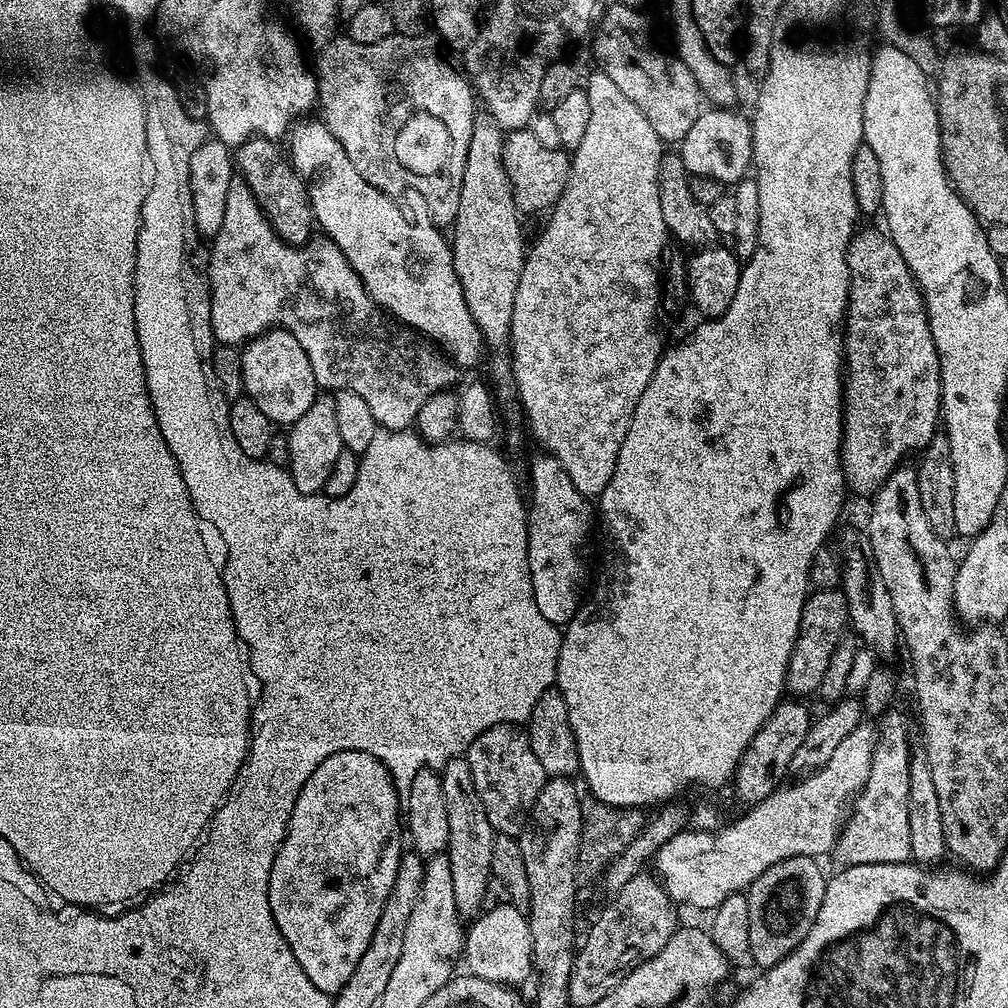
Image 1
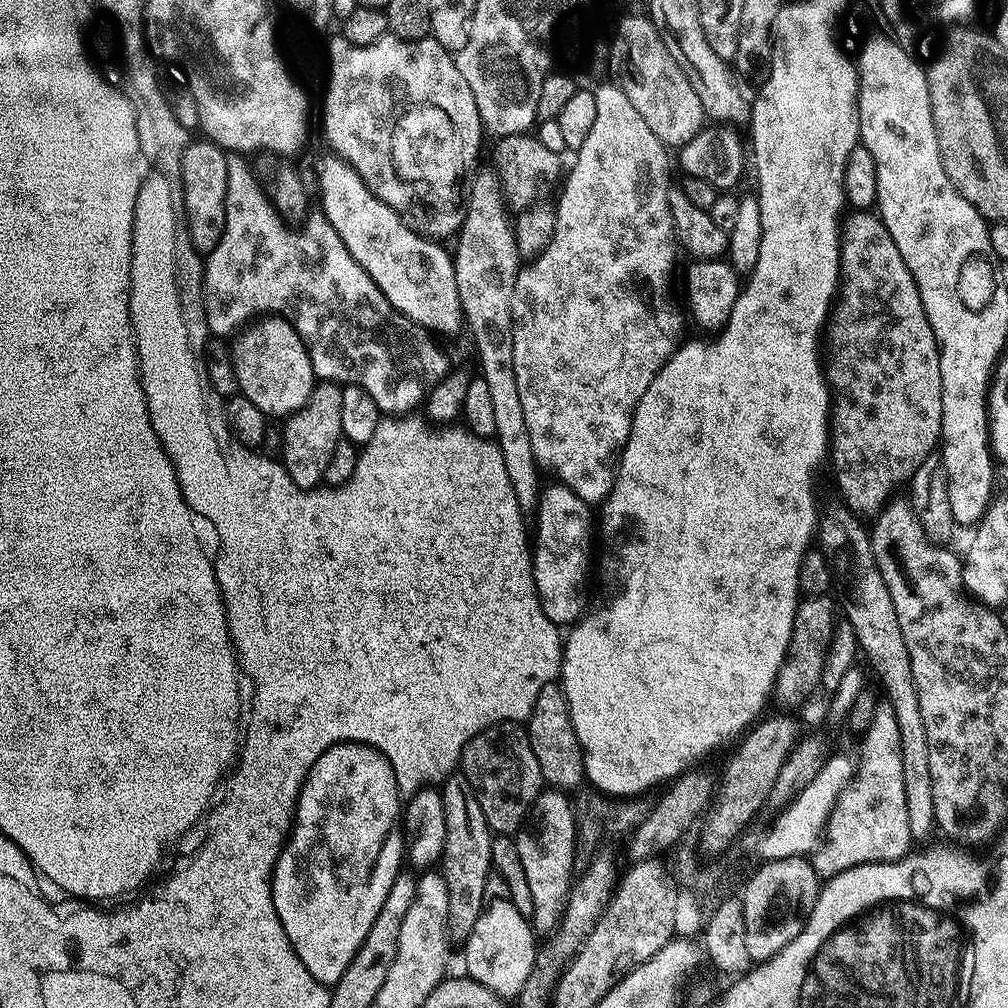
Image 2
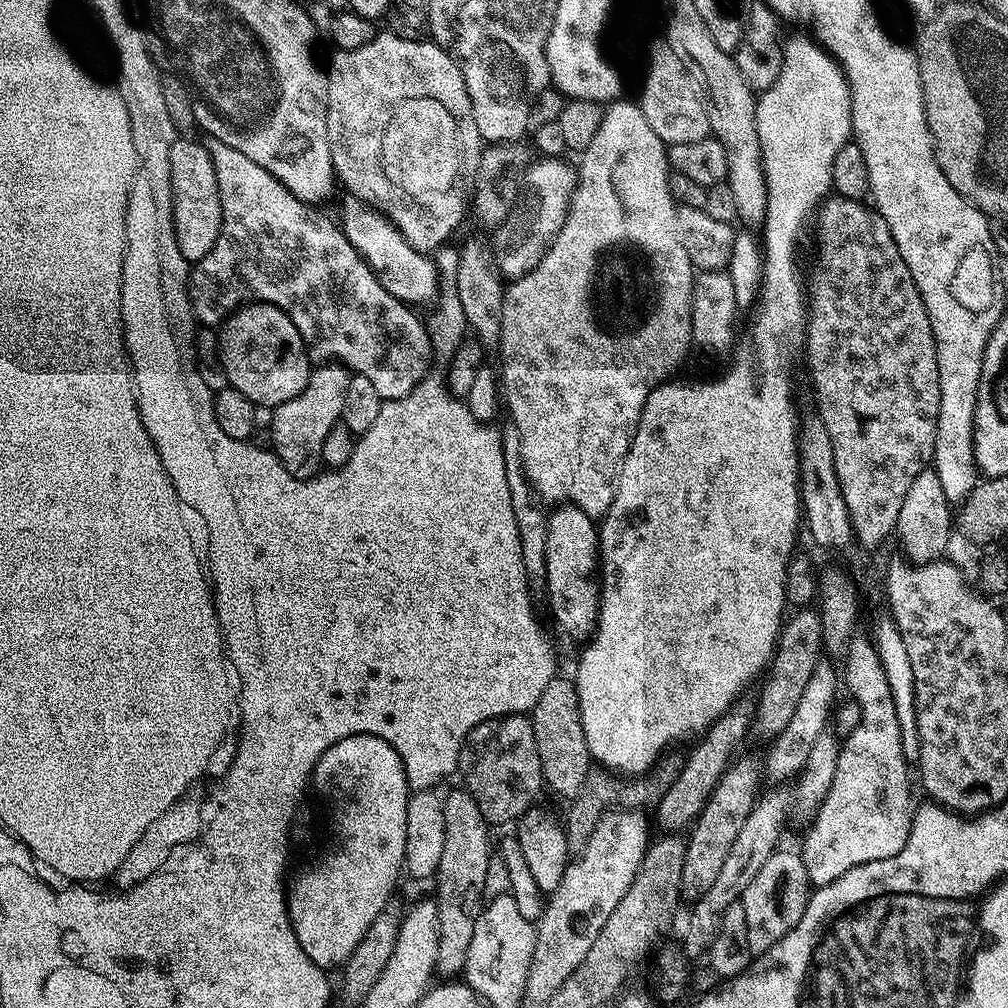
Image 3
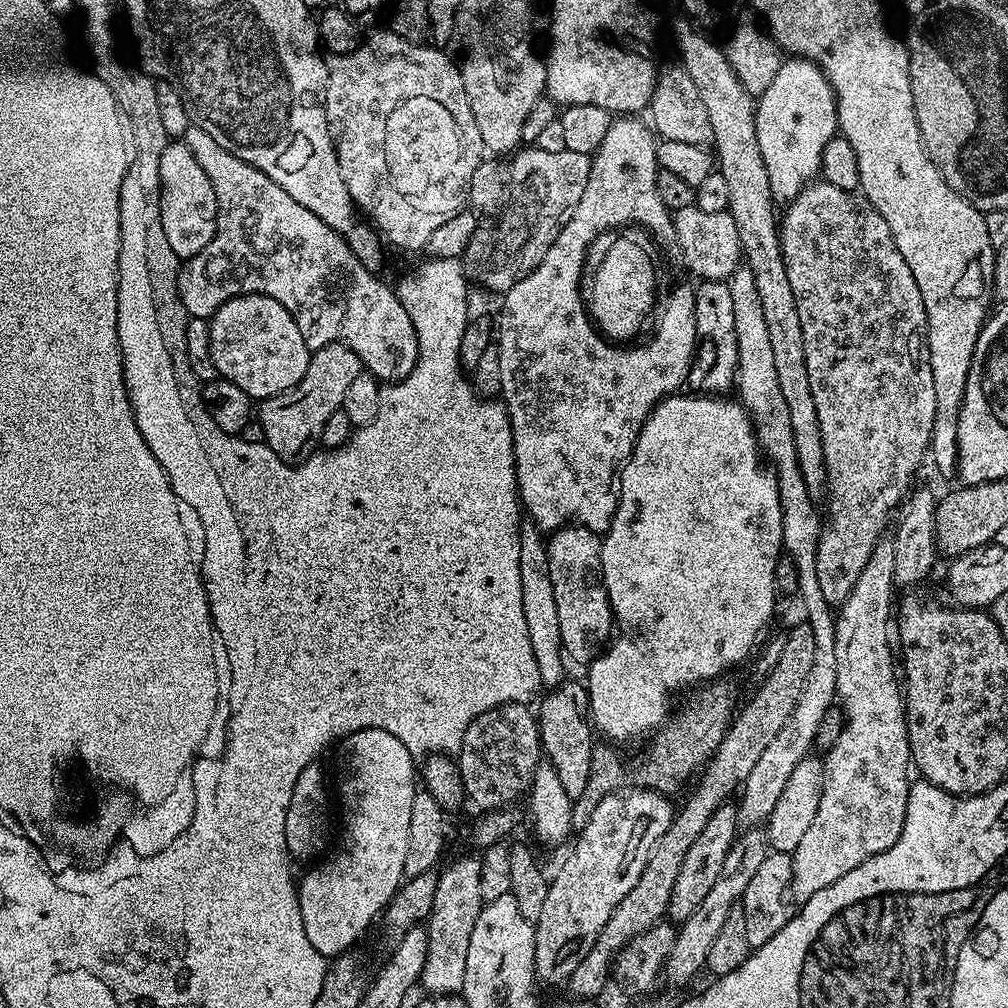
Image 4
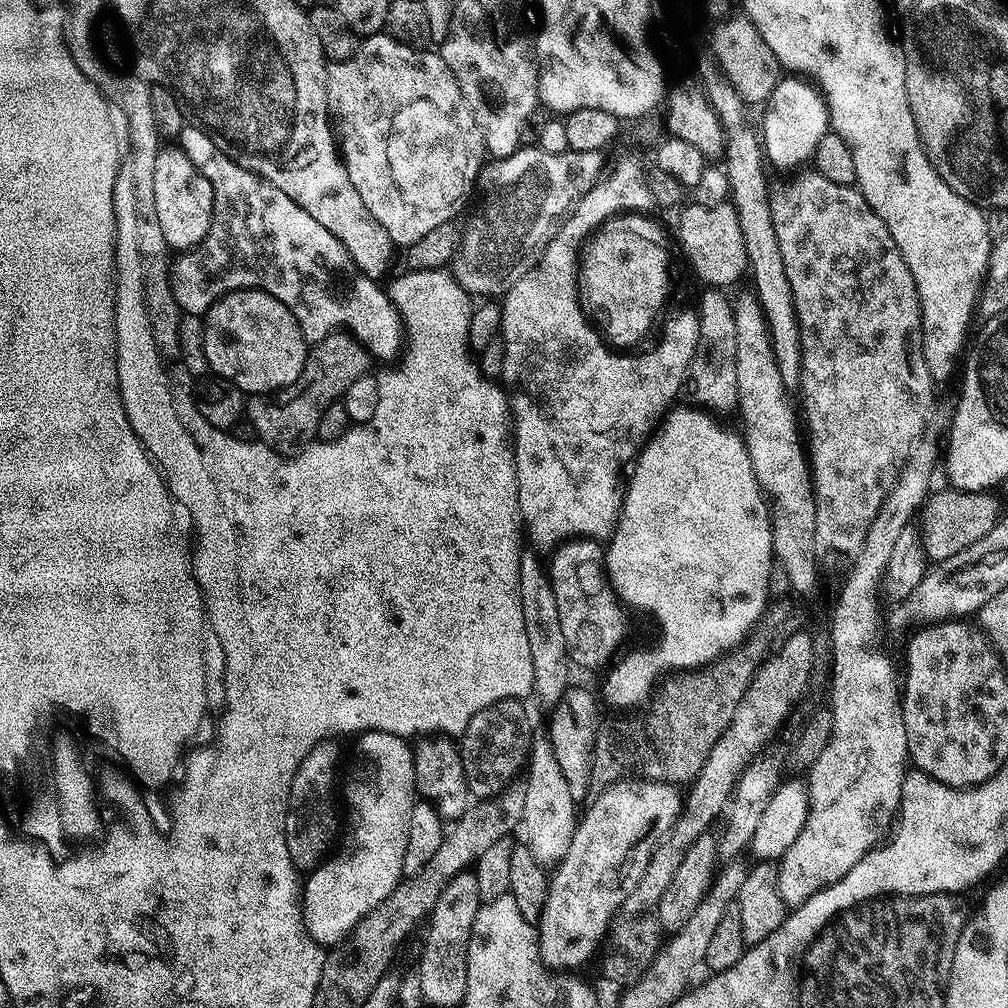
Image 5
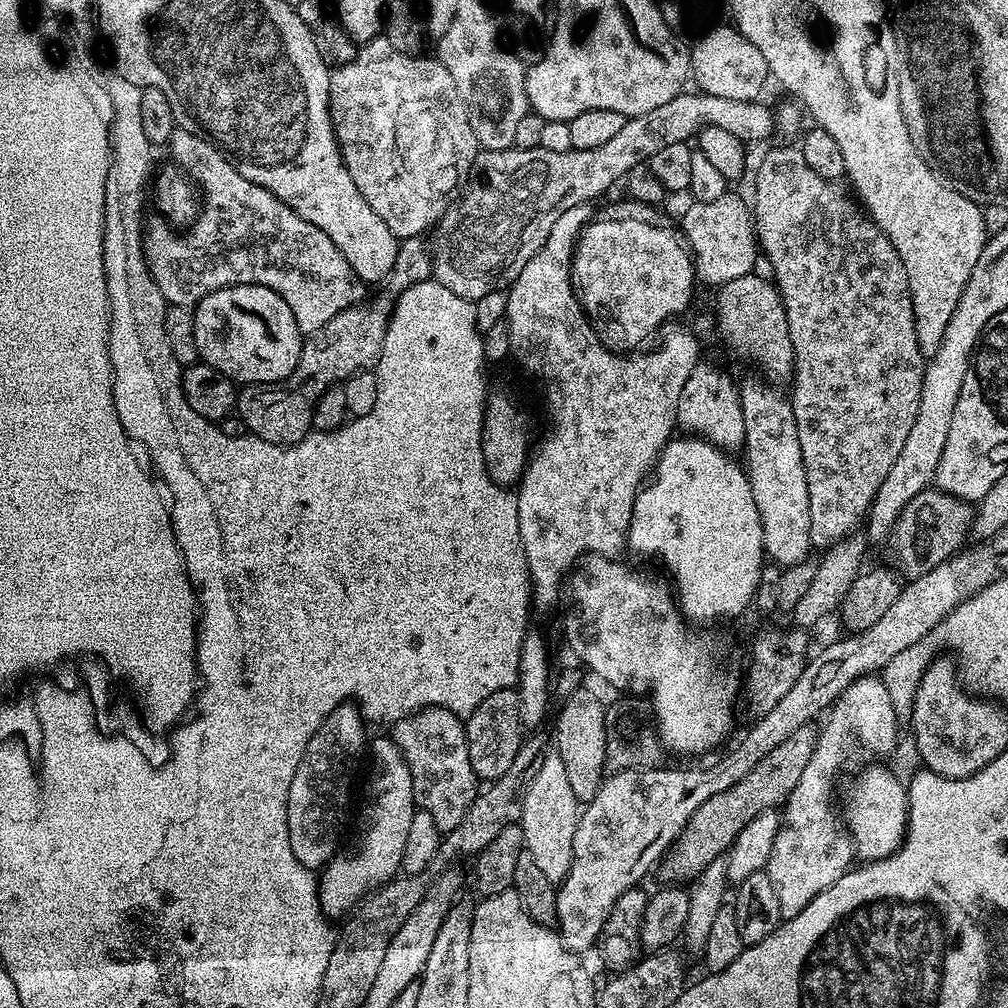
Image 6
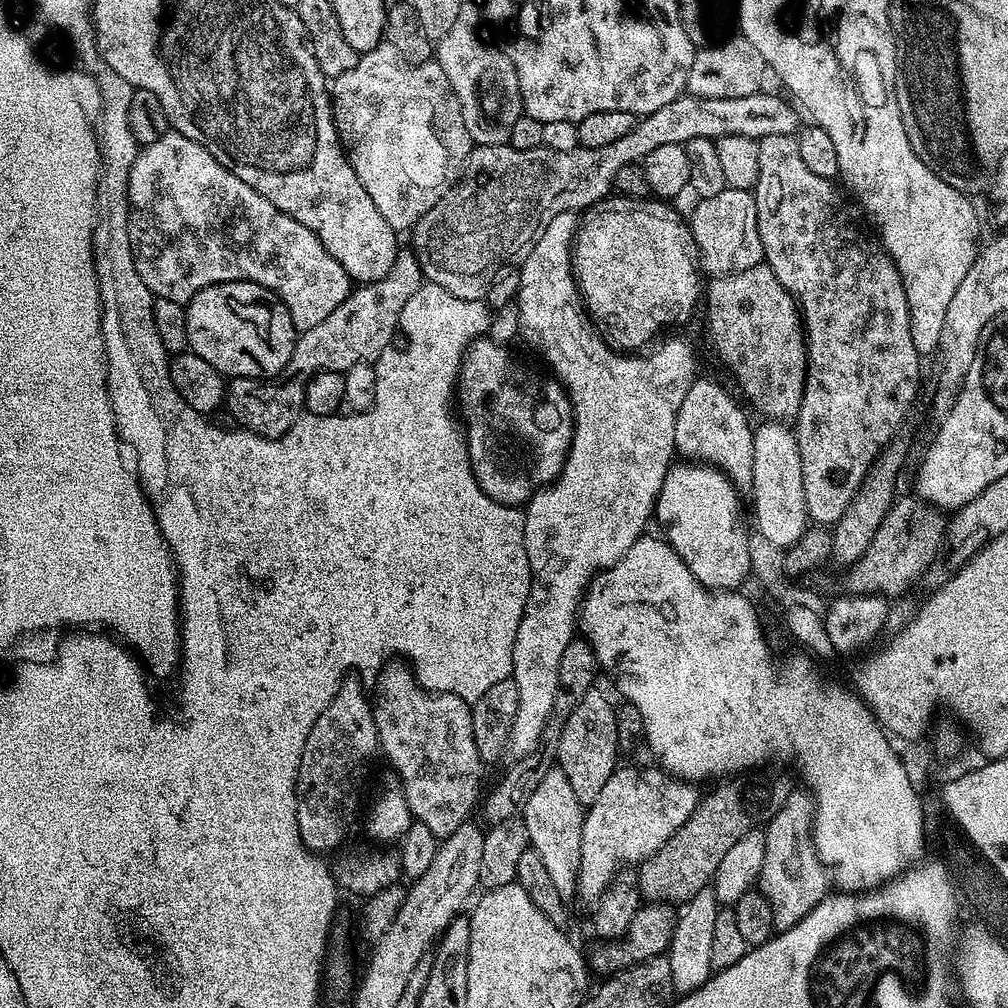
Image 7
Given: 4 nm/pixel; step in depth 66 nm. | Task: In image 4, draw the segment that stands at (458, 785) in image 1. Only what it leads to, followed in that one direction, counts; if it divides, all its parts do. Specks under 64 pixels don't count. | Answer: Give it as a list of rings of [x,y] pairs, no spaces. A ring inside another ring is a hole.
[[[474,855],[460,856],[445,872],[439,873],[440,881],[434,890],[434,906],[426,921],[428,946],[426,966],[422,968],[419,983],[424,984],[425,993],[432,996],[454,996],[464,991],[466,978],[466,954],[470,951],[470,933],[474,922],[484,909],[482,898],[482,874],[480,861]]]

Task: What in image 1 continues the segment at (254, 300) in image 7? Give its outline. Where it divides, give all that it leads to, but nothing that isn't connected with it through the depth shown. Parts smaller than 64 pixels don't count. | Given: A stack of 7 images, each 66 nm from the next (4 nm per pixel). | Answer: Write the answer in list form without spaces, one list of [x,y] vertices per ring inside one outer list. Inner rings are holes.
[[[269,328],[261,336],[256,336],[243,345],[240,352],[240,365],[242,366],[242,382],[244,383],[244,396],[270,418],[273,425],[291,426],[298,422],[298,418],[310,410],[311,404],[316,400],[318,389],[314,370],[310,366],[310,358],[306,358],[306,350],[302,350],[294,334],[290,334],[285,328]]]

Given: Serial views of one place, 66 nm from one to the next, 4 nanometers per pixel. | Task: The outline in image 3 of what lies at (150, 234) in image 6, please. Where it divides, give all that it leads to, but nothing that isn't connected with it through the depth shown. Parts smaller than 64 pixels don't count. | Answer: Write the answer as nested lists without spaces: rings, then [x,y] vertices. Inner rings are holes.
[[[209,135],[203,137],[202,143],[212,156],[214,172],[216,172],[218,178],[218,194],[221,196],[224,221],[221,224],[221,234],[218,235],[214,248],[194,264],[188,277],[188,296],[192,299],[192,312],[196,315],[197,321],[204,326],[220,326],[236,309],[244,307],[245,304],[253,302],[273,304],[288,315],[290,322],[294,322],[294,326],[298,326],[298,334],[302,334],[302,338],[308,346],[308,355],[313,361],[343,364],[349,372],[362,378],[370,378],[370,382],[374,382],[374,390],[378,390],[381,401],[400,400],[406,394],[410,394],[410,390],[414,390],[414,386],[421,384],[424,377],[429,375],[431,368],[428,367],[431,366],[432,360],[434,361],[432,338],[428,334],[425,321],[423,319],[419,320],[412,313],[415,311],[409,305],[402,303],[401,300],[388,293],[386,286],[382,286],[380,277],[362,259],[355,246],[344,237],[343,227],[333,217],[332,221],[330,217],[323,216],[320,213],[321,209],[319,207],[302,203],[297,196],[290,194],[290,190],[286,190],[284,184],[274,179],[262,166],[258,166],[258,162],[246,158],[246,154],[234,150],[234,146],[226,146],[226,142],[218,142],[218,138]]]

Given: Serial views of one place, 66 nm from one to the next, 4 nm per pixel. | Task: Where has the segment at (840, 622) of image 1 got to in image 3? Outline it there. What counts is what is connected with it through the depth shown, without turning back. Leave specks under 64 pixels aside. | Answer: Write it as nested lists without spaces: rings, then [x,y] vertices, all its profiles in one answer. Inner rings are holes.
[[[804,606],[793,612],[796,613],[793,616],[791,613],[783,621],[771,665],[763,677],[764,688],[759,689],[754,728],[756,732],[758,730],[762,735],[768,736],[767,738],[777,736],[786,726],[786,722],[794,718],[794,710],[802,698],[802,690],[806,690],[806,684],[814,674],[814,666],[821,660],[822,653],[825,651],[819,611]]]

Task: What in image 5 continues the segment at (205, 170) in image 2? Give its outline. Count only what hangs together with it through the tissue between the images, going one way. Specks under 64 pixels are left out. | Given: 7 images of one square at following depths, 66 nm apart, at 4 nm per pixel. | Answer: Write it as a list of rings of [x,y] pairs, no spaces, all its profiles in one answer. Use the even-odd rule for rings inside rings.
[[[179,146],[161,147],[154,160],[154,208],[169,249],[188,251],[204,240],[213,220],[213,186]]]

